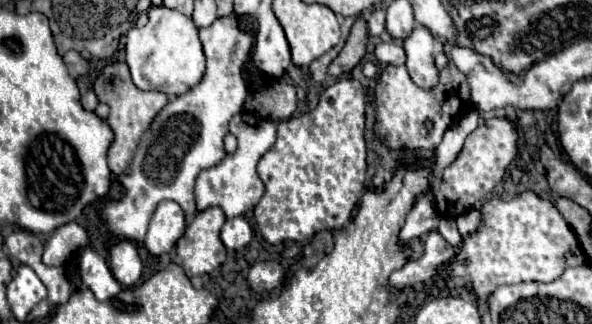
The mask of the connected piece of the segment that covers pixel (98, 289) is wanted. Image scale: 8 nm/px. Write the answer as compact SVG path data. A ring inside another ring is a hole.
M84 248L80 256L80 278L84 287L94 292L96 300L108 300L122 290L122 286L110 272L104 256L100 256L92 248Z

